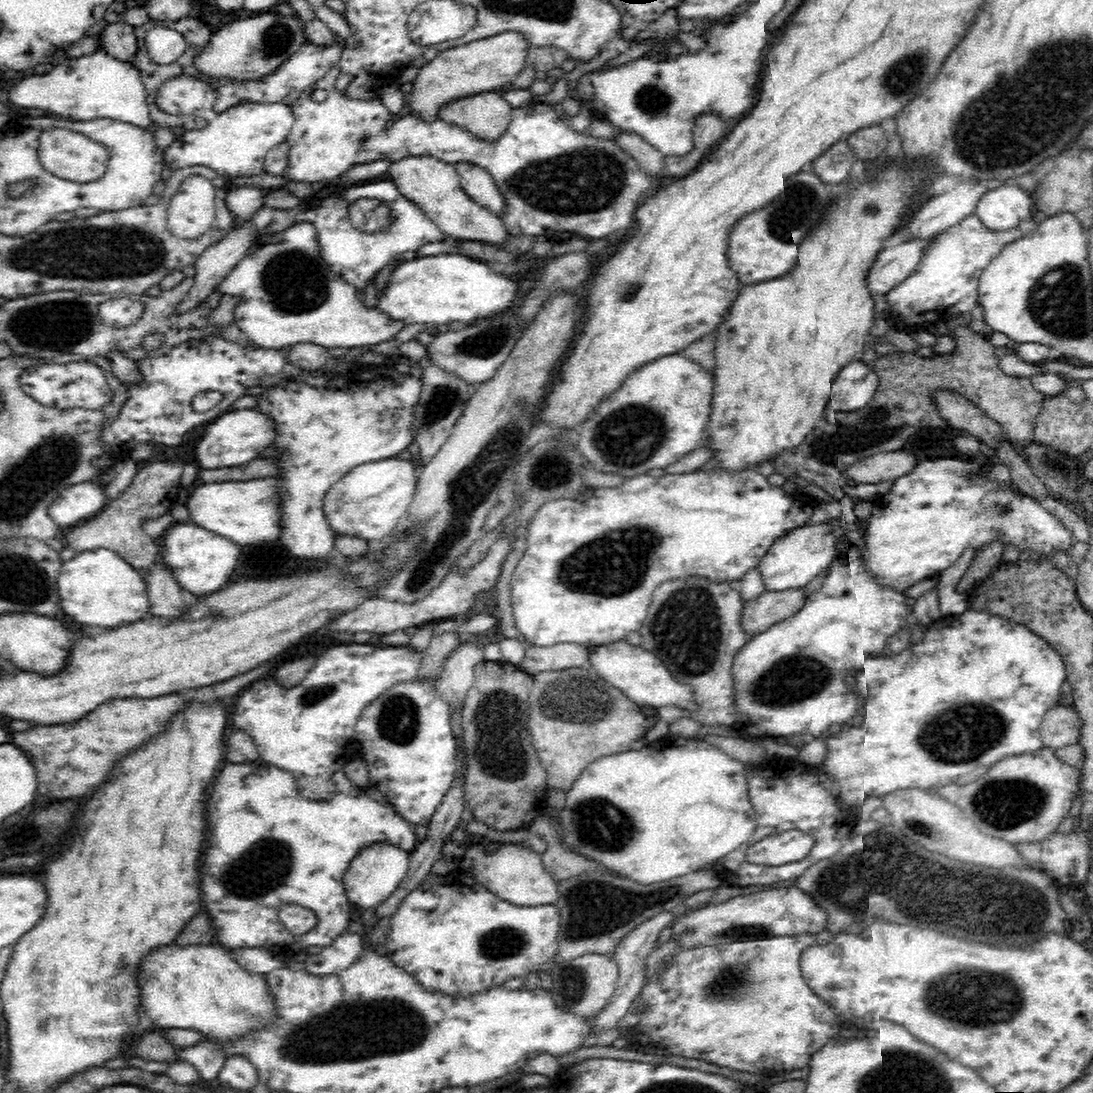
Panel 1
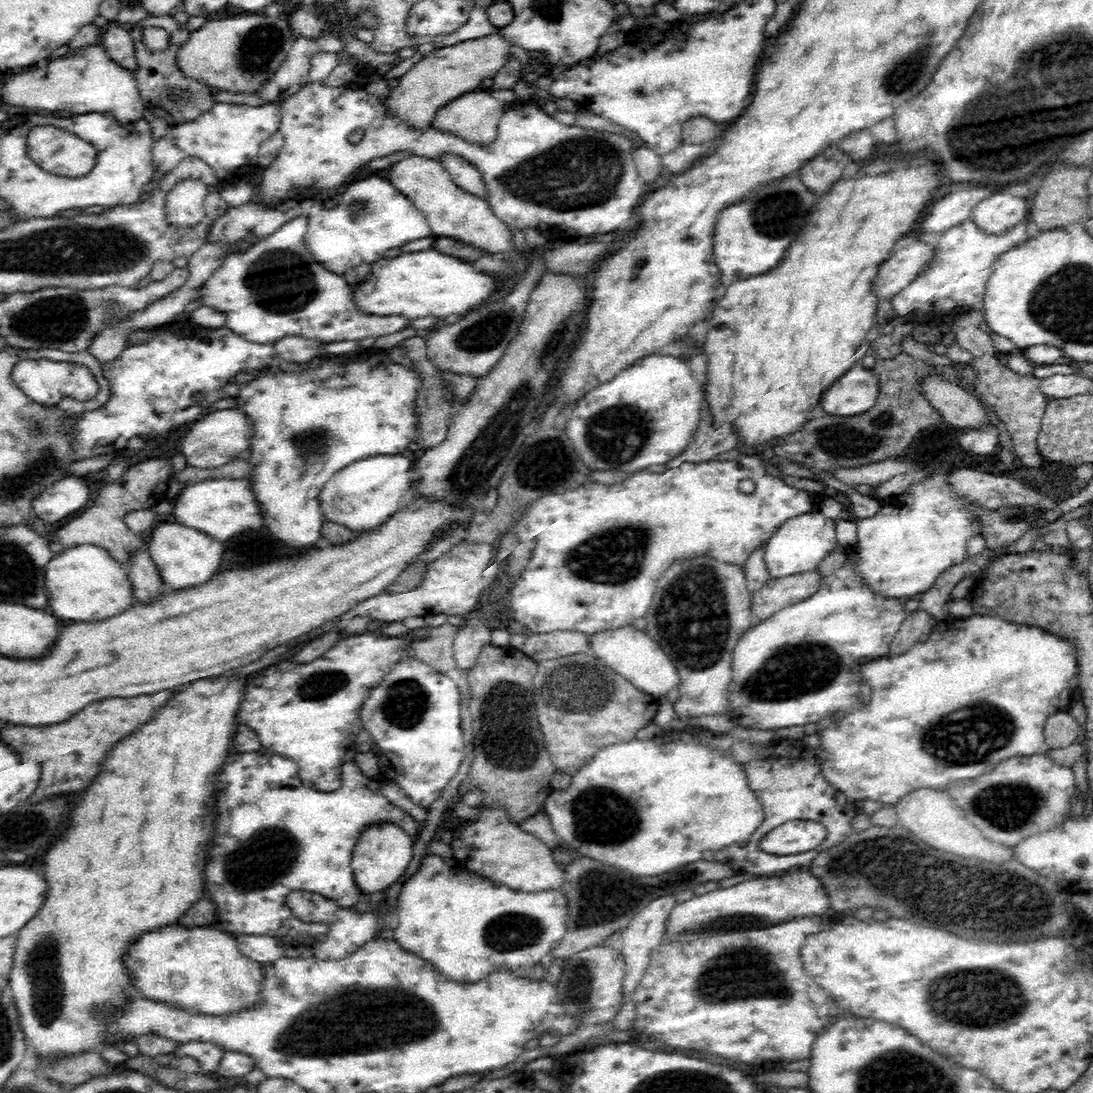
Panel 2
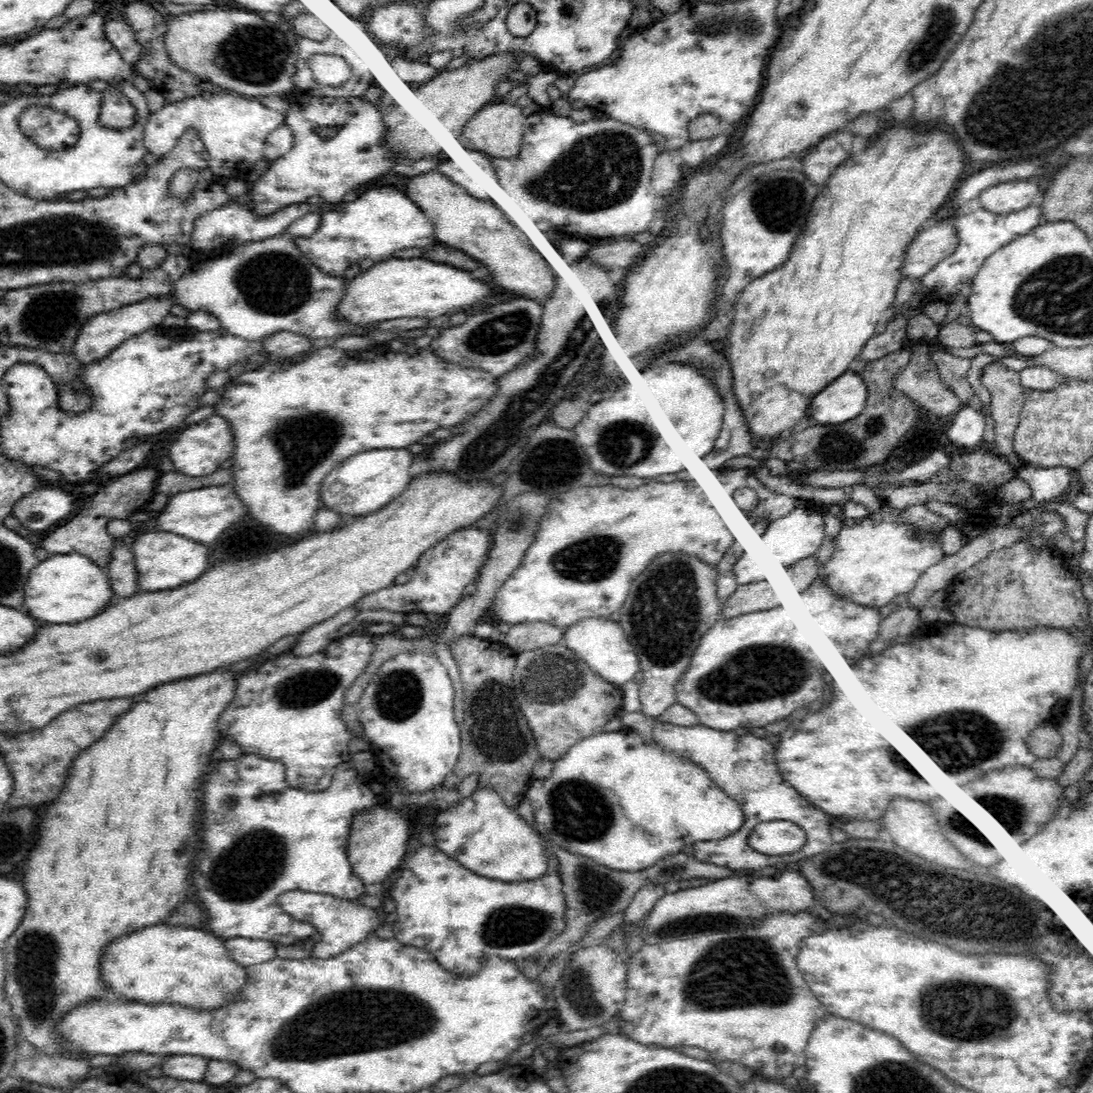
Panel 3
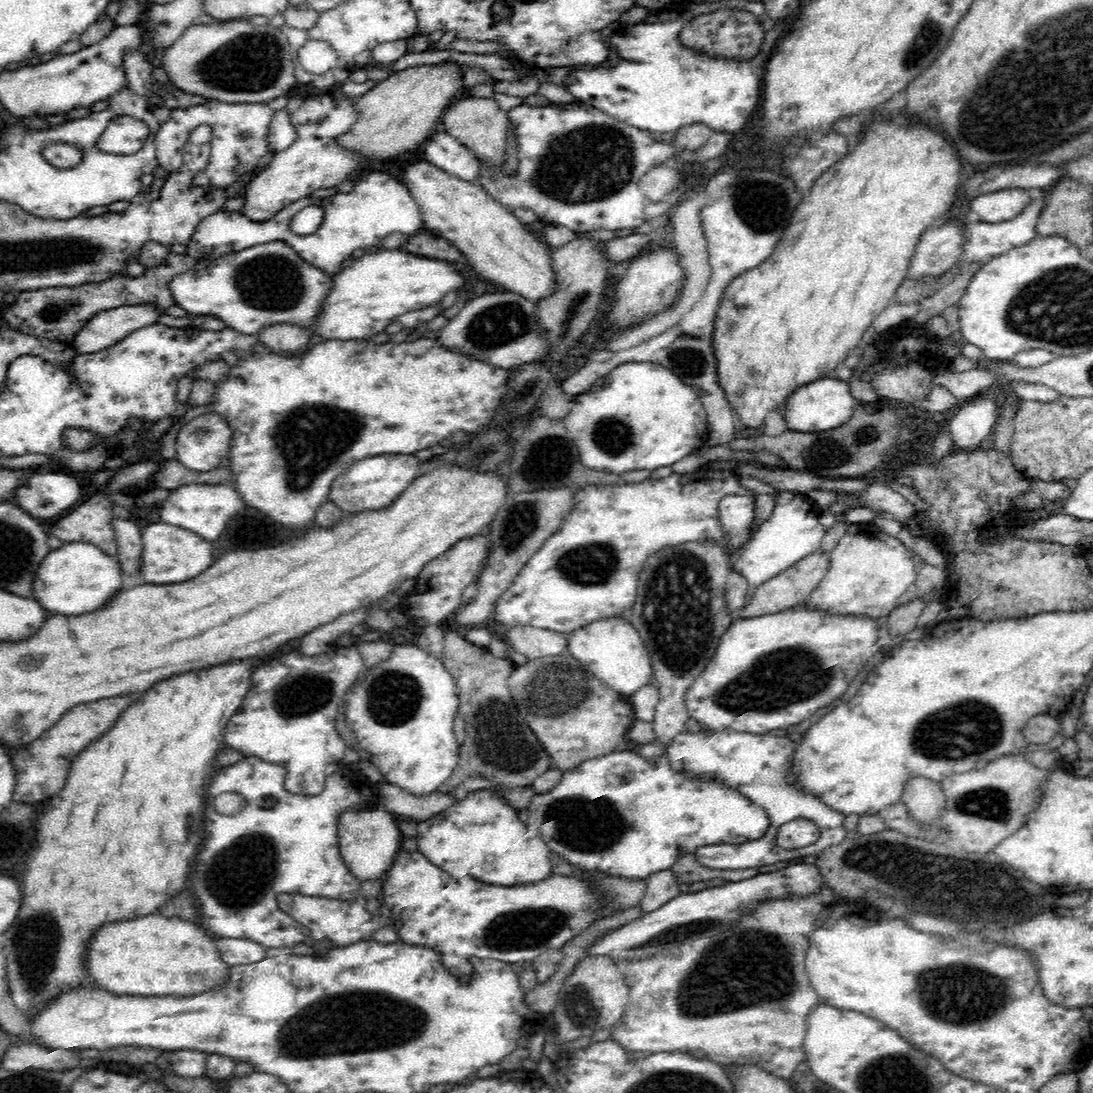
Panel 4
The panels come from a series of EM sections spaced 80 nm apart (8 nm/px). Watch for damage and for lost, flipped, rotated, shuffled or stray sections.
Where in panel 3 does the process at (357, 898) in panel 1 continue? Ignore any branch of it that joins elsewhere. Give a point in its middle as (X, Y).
(380, 839)

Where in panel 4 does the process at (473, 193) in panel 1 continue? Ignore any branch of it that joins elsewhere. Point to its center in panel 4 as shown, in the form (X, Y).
(443, 150)

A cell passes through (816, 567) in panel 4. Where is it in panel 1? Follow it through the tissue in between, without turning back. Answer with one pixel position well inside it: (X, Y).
(759, 614)

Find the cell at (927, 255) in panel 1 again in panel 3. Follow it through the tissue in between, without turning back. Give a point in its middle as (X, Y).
(979, 234)

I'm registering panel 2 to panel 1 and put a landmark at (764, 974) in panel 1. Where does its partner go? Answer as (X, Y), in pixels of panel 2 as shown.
(770, 963)

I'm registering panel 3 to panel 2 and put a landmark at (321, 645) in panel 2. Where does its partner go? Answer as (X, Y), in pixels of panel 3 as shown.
(308, 647)

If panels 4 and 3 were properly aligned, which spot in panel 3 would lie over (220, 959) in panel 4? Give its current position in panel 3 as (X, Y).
(225, 959)

